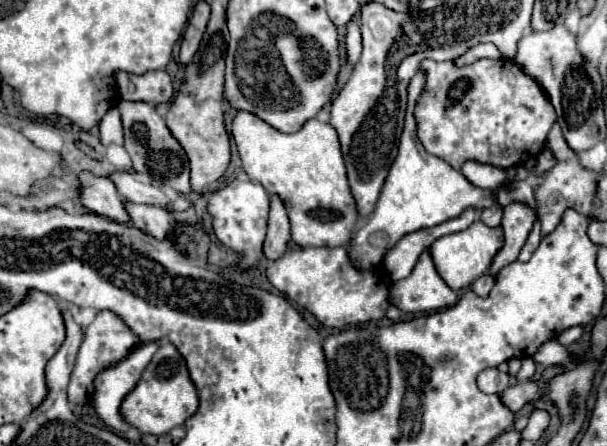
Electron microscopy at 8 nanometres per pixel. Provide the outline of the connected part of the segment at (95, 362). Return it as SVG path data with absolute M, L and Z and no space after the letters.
M101 311L95 317L95 321L87 327L85 341L83 341L83 345L81 345L81 349L79 349L75 359L75 365L67 388L69 401L75 403L75 405L87 403L87 399L89 399L87 395L93 393L93 381L95 381L95 377L101 371L113 367L117 361L121 361L137 345L141 345L141 339L137 339L133 335L133 331L125 325L125 321L119 315L115 315L113 311Z

